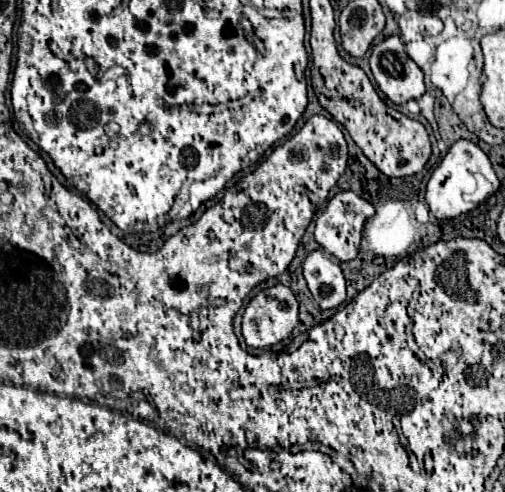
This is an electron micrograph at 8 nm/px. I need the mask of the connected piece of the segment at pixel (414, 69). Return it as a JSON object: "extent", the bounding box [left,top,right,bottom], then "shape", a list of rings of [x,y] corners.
{"extent":[370,36,426,104],"shape":[[[388,36],[374,46],[370,68],[378,88],[394,104],[420,98],[426,92],[422,68],[406,54],[400,36]]]}

